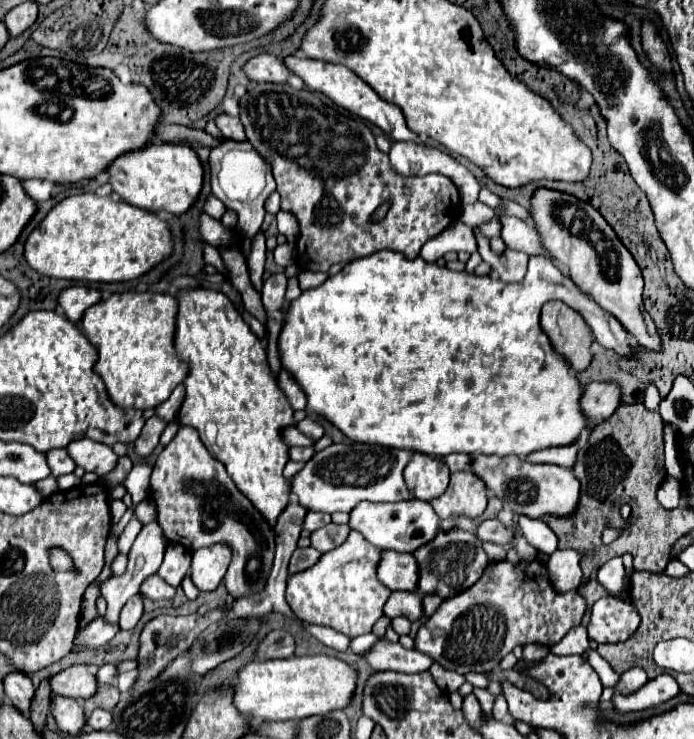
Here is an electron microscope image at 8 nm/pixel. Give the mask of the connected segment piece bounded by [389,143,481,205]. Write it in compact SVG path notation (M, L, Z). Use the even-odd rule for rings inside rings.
M393 143L389 151L389 159L391 159L391 169L403 177L423 177L427 173L443 173L451 177L455 183L467 179L465 205L477 201L477 193L481 189L477 179L459 161L455 161L451 155L439 149L417 145L417 143Z

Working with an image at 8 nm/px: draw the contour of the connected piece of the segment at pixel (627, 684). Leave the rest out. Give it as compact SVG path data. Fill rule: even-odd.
M633 667L629 671L625 671L621 675L621 681L619 681L619 691L621 693L633 693L637 691L639 687L643 687L647 683L647 673L641 669L641 667Z

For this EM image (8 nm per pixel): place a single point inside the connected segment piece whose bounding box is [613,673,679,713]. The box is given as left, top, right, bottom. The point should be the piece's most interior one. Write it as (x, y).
(663, 687)

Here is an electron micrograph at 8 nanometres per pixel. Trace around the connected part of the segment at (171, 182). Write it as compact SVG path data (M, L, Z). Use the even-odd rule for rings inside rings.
M149 143L141 149L119 155L107 169L109 185L127 203L145 211L167 211L173 215L185 213L201 191L203 167L189 145Z

